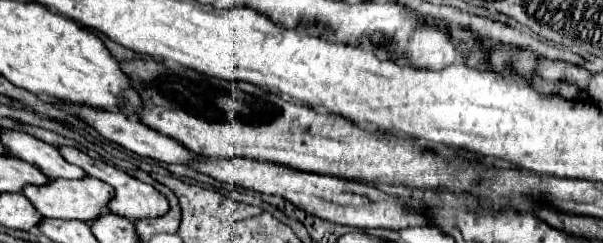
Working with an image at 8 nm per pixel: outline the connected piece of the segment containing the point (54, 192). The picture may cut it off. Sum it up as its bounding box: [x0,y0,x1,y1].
[21,176,113,220]

